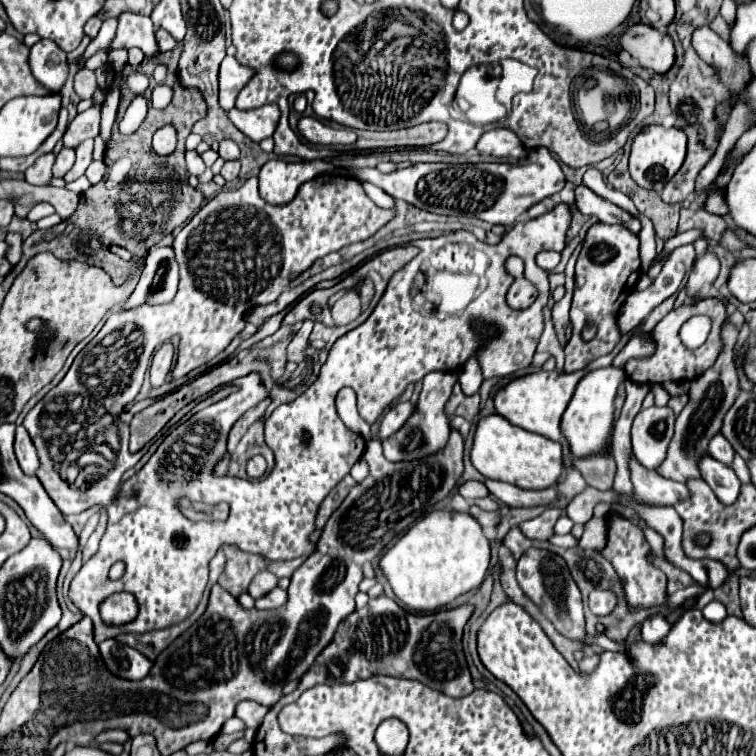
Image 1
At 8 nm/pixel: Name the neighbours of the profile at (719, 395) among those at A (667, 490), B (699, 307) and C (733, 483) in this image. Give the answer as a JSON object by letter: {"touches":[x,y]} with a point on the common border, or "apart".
{"A":{"touches":[668,477]},"B":{"touches":[717,356]},"C":{"touches":[698,464]}}

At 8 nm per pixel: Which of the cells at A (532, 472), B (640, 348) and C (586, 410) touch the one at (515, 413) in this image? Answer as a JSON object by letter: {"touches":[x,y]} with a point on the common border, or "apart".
{"A":{"touches":[525,429]},"B":{"touches":[617,354]},"C":{"touches":[574,391]}}

